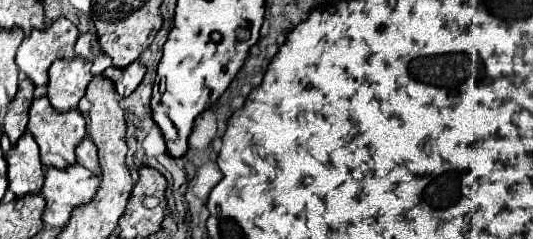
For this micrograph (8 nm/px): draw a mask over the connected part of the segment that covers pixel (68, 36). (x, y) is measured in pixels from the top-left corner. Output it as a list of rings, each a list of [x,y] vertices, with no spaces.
[[[61,17],[45,31],[31,31],[17,49],[19,71],[33,81],[33,85],[47,85],[47,69],[57,59],[75,57],[73,45],[79,33],[77,27]]]

